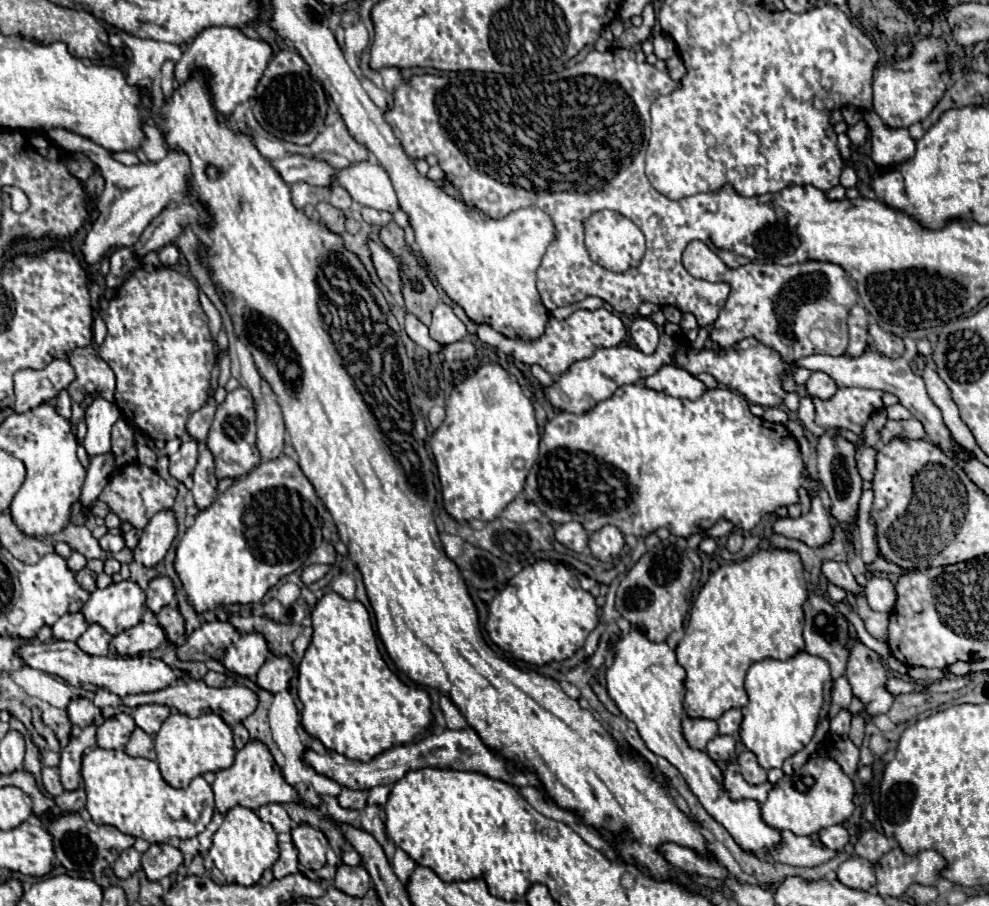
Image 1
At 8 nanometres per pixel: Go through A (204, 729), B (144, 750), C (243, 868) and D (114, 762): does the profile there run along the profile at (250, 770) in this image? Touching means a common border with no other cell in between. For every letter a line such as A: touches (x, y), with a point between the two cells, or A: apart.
A: touches (230, 765)
B: apart
C: touches (240, 805)
D: touches (214, 797)

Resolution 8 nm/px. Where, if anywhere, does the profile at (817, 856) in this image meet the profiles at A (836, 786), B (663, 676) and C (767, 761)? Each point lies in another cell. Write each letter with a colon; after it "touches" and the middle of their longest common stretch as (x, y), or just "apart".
A: touches (794, 833)
B: touches (777, 846)
C: apart

